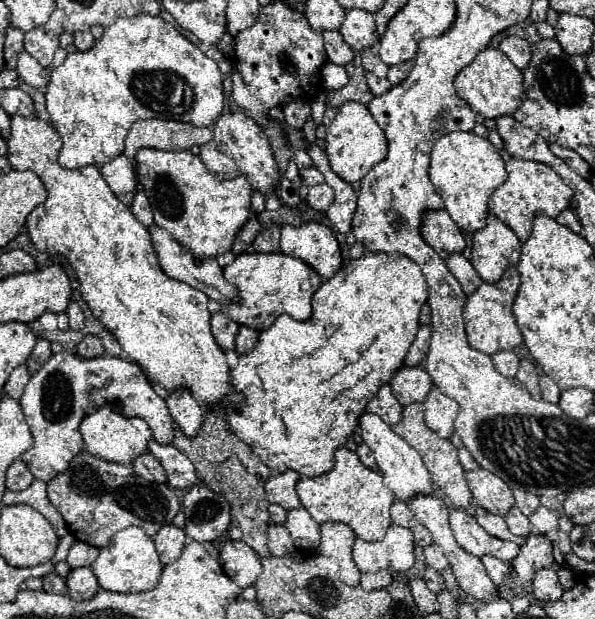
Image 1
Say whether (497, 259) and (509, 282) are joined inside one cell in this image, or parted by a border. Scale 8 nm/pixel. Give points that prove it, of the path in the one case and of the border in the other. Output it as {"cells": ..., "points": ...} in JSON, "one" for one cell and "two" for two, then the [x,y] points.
{"cells":"two","points":[[484,281],[496,282],[497,280],[499,280],[499,278],[501,278],[501,276],[503,276],[505,270],[510,265],[516,265]]}

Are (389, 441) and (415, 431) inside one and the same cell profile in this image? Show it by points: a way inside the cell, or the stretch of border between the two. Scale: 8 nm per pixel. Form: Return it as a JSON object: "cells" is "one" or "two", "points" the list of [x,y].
{"cells":"two","points":[[395,432],[421,453],[423,462],[429,469],[433,479],[433,492]]}

